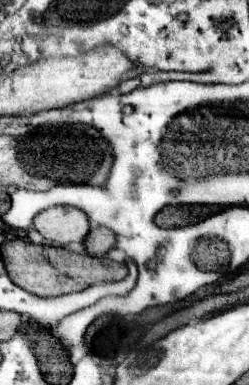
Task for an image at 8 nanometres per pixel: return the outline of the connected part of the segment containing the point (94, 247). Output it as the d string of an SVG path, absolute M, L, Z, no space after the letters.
M95 227L85 237L85 249L89 255L95 255L95 257L103 257L109 249L115 247L115 243L117 243L115 233L105 227Z

